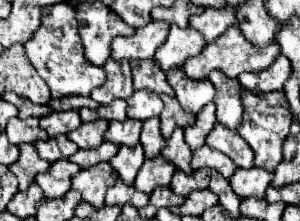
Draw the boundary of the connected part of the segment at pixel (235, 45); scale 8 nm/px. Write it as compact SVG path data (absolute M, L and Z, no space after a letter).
M228 27L222 37L214 39L212 43L208 43L200 55L196 57L190 57L186 63L184 63L184 71L188 77L192 79L206 79L210 71L218 69L222 73L226 73L228 77L238 77L240 73L244 71L262 71L266 69L274 59L276 55L280 53L280 47L276 45L276 41L272 41L272 45L268 45L268 49L252 49L252 43L240 33L238 27Z

